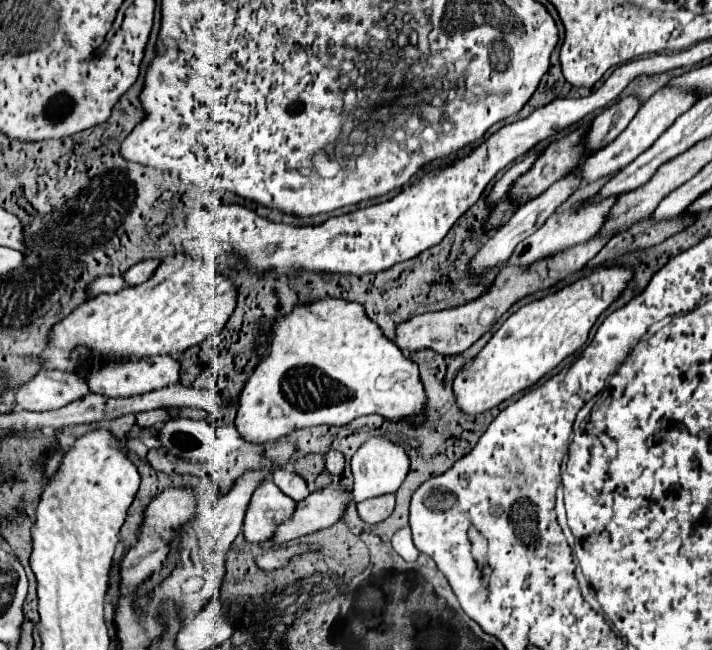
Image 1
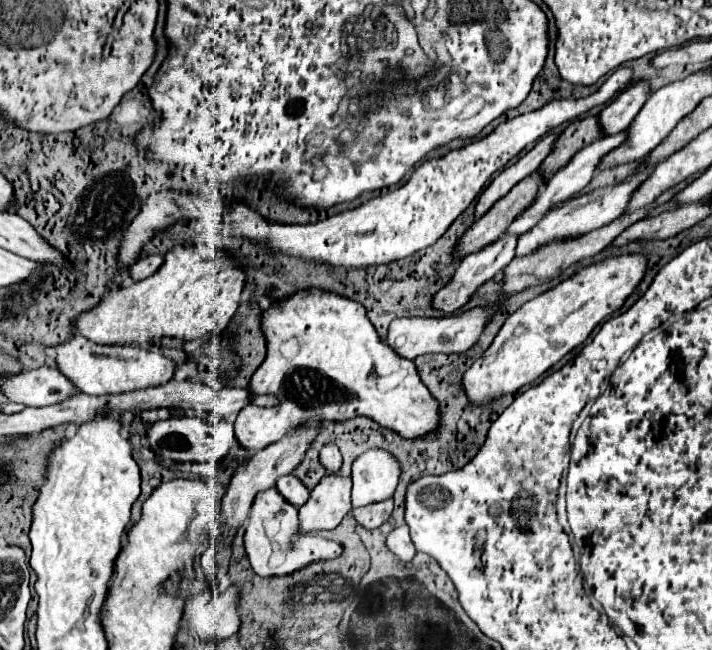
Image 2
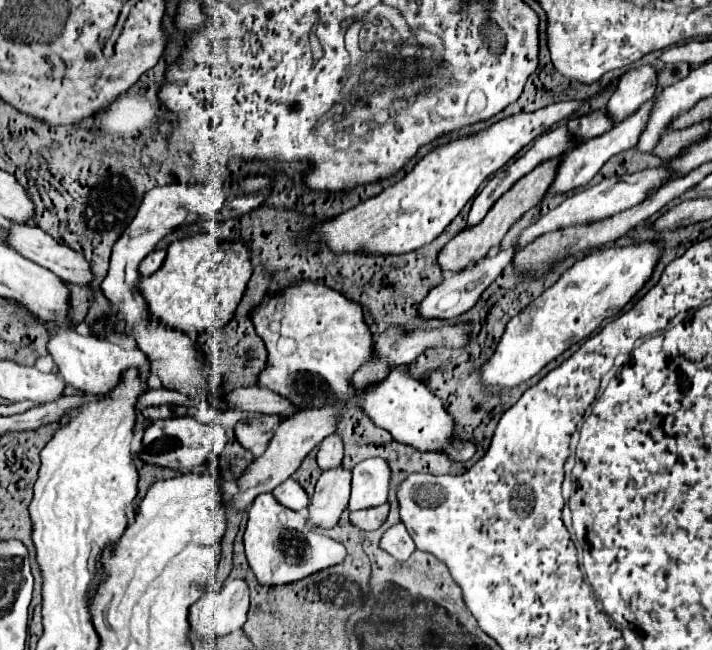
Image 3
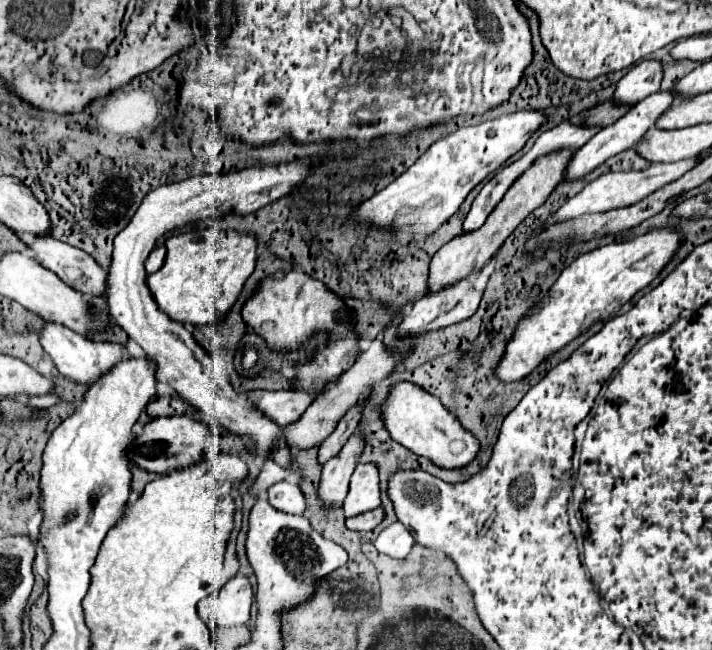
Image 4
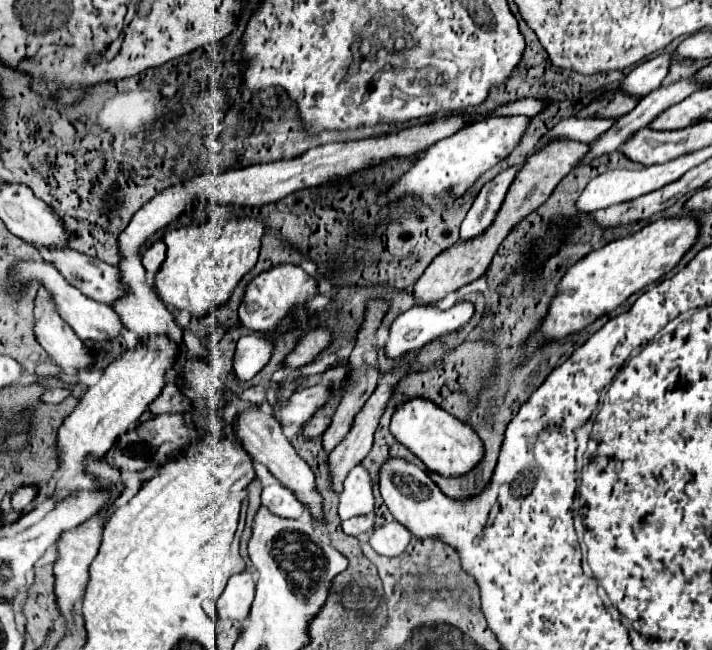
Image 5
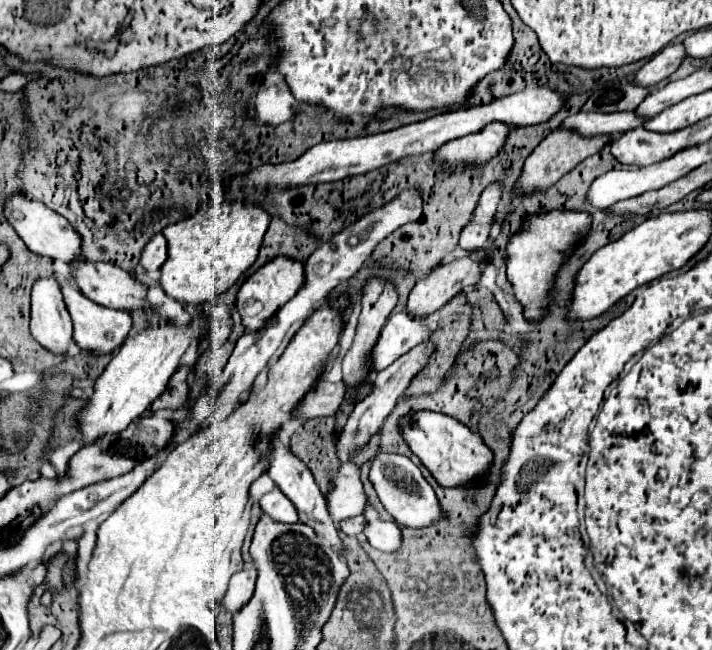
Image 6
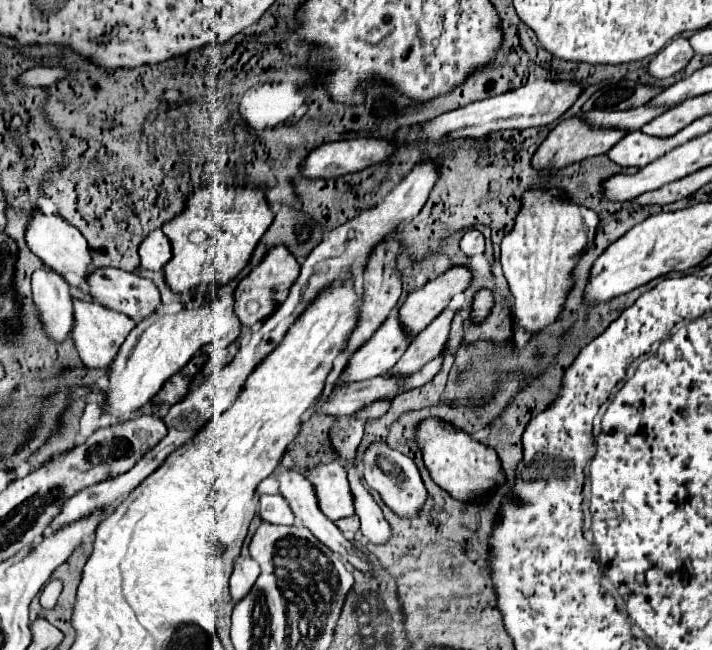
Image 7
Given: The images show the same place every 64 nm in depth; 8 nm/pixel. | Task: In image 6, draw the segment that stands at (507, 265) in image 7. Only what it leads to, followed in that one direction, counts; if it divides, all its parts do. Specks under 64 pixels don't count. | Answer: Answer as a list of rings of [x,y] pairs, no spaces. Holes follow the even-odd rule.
[[[552,210],[552,212],[530,218],[524,224],[522,232],[508,240],[506,274],[514,286],[516,298],[520,302],[524,302],[526,316],[532,316],[532,320],[536,320],[536,316],[540,316],[540,300],[544,300],[544,296],[548,294],[548,284],[552,284],[554,272],[558,272],[560,264],[564,262],[564,256],[568,256],[568,248],[572,248],[572,244],[576,244],[576,240],[580,240],[580,236],[584,236],[584,232],[588,232],[590,222],[592,220],[590,220],[588,212]]]

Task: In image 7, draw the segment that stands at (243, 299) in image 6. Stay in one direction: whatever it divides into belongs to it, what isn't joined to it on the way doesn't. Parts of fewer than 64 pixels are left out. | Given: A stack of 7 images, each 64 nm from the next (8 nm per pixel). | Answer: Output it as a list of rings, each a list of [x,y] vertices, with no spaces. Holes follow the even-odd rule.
[[[284,246],[272,248],[264,256],[264,260],[238,284],[234,292],[234,310],[242,326],[254,326],[256,322],[268,318],[288,298],[290,288],[294,286],[298,274],[300,274],[300,264],[296,262],[296,258]]]

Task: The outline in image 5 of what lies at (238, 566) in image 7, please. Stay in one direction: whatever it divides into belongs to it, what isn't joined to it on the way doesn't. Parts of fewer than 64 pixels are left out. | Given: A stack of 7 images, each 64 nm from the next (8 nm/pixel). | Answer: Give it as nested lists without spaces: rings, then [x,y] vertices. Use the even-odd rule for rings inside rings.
[[[250,572],[234,574],[236,588],[228,588],[220,598],[220,618],[242,622],[248,618],[250,604],[254,600],[254,576]]]

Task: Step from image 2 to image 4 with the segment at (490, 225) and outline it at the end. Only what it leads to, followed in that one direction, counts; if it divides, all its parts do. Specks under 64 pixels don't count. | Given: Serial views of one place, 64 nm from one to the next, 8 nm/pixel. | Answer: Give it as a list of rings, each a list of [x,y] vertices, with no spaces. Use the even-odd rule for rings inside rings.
[[[560,150],[548,156],[542,156],[540,160],[536,160],[534,168],[530,168],[528,172],[524,172],[512,186],[510,190],[504,194],[504,198],[498,202],[498,206],[492,210],[492,214],[488,216],[486,224],[478,230],[472,232],[462,232],[460,236],[452,238],[448,244],[444,244],[432,258],[430,264],[430,282],[428,282],[428,290],[438,290],[444,288],[448,284],[454,284],[466,276],[470,276],[472,272],[478,272],[494,254],[496,250],[504,244],[504,240],[514,232],[514,228],[538,206],[542,206],[546,202],[546,198],[550,196],[550,192],[558,186],[558,182],[564,178],[564,170],[568,160],[572,158],[574,150]]]

